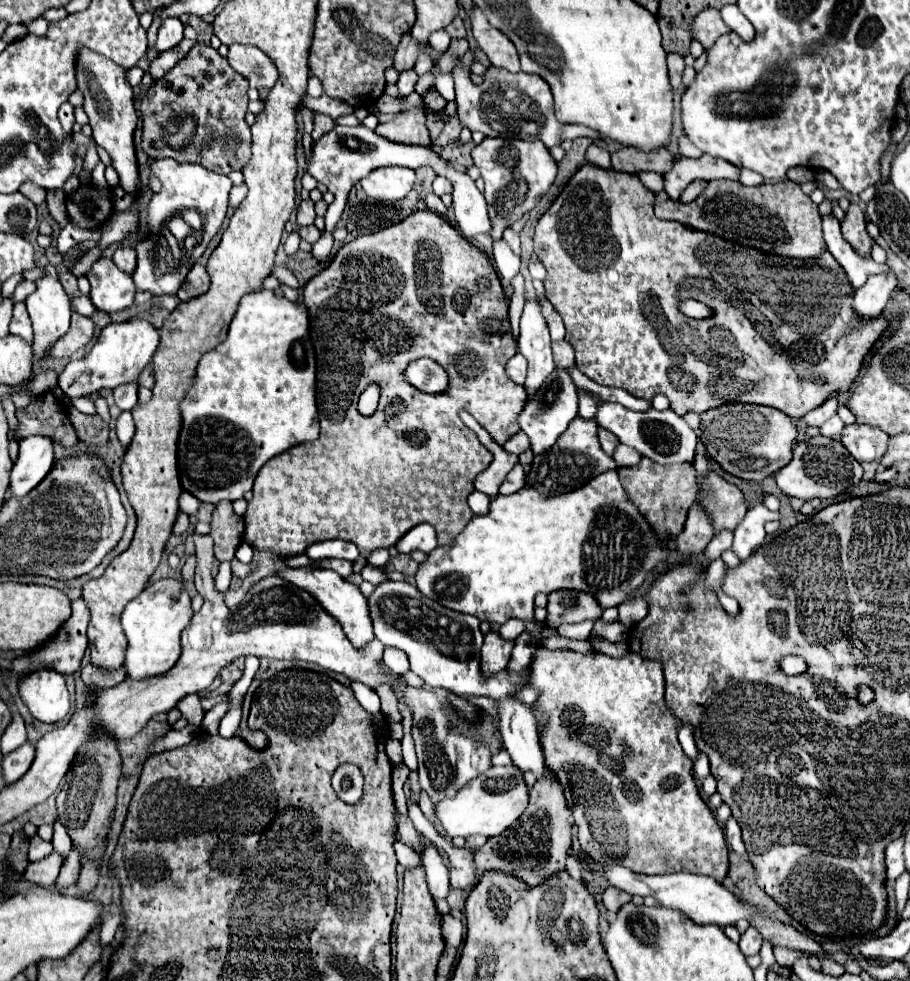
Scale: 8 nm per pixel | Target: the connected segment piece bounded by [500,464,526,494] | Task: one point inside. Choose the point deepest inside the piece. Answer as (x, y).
(515, 480)

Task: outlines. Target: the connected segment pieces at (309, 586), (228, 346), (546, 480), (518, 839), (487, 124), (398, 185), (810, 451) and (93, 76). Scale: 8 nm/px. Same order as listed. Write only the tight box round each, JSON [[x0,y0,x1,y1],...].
[[278,568,372,648],[180,290,320,504],[528,418,616,496],[474,772,570,886],[452,58,598,148],[360,166,414,202],[774,436,862,498],[76,48,140,192]]

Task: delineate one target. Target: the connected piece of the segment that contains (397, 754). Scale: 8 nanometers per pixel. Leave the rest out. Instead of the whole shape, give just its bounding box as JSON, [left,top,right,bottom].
[386,738,402,764]

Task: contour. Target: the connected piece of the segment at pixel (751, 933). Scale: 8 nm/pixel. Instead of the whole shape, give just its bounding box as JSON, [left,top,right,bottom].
[738,926,764,956]

